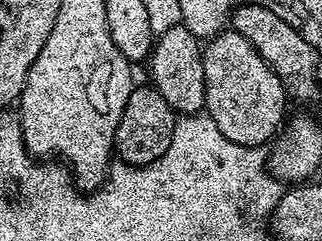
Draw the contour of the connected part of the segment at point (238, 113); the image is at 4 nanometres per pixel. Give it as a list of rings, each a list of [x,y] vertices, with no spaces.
[[[224,30],[206,41],[203,69],[206,115],[217,122],[217,130],[221,130],[229,142],[245,147],[263,146],[267,139],[270,141],[280,131],[279,123],[289,103],[288,92],[279,81],[278,74],[241,34]]]

